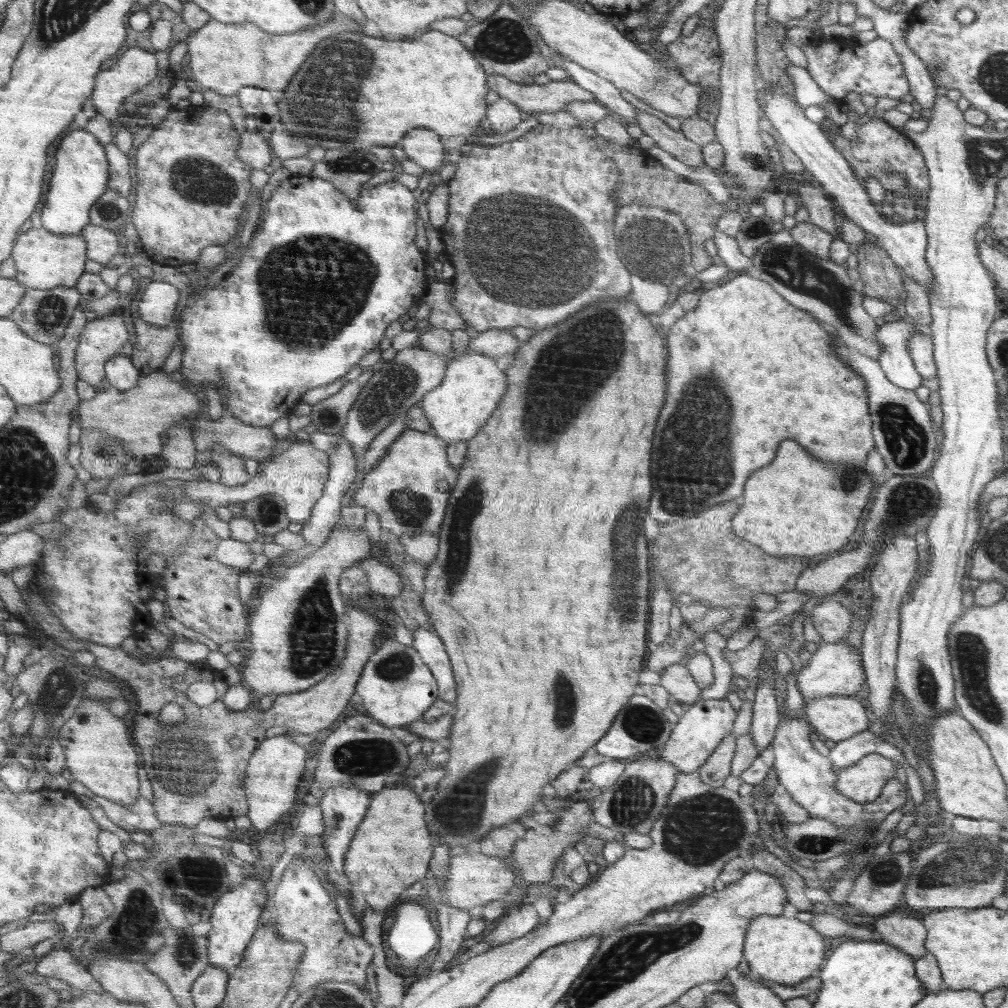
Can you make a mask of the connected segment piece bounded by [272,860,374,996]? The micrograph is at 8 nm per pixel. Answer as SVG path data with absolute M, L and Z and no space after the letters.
M298 860L287 866L272 896L276 907L276 929L284 940L298 940L304 944L306 952L300 962L300 976L296 976L298 996L322 982L352 982L360 988L366 986L366 968L372 962L374 948L372 944L358 944L359 937L354 938L344 930L342 918L336 910L336 901L327 890L306 860Z

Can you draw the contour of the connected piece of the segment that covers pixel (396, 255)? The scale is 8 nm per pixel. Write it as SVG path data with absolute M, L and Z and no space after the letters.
M297 173L283 180L275 189L271 198L267 202L268 212L264 214L264 222L261 228L256 228L256 236L251 238L244 251L242 261L234 267L234 271L226 274L222 282L213 290L203 296L200 292L194 294L192 306L182 314L178 315L176 310L181 300L181 292L171 283L163 281L151 282L148 284L143 298L138 302L139 315L145 321L156 326L167 328L170 324L178 321L181 324L181 334L183 334L183 364L180 370L180 376L202 389L204 382L213 382L222 396L228 396L229 400L224 403L229 405L229 416L236 416L238 419L254 426L270 427L275 420L288 418L293 413L295 405L302 399L306 392L316 387L323 387L325 384L334 383L336 379L344 376L356 362L360 362L364 356L362 352L370 352L380 344L384 337L384 326L390 322L398 320L406 310L417 307L425 296L424 288L429 286L426 280L426 262L422 258L422 252L414 246L416 238L416 214L414 214L414 196L404 184L398 181L388 181L379 184L370 189L362 189L357 194L358 200L350 200L346 194L340 192L336 186L322 178L316 178L312 175L300 175Z

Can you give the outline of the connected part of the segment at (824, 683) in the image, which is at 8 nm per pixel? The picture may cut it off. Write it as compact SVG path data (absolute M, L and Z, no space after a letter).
M820 642L818 649L812 654L809 664L803 667L796 674L796 687L800 694L806 696L808 701L824 695L850 695L860 696L862 684L864 684L865 675L862 668L861 651L853 645L846 643L824 643Z

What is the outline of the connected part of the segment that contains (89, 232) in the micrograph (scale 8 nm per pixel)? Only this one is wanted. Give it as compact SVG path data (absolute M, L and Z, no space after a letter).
M92 224L81 234L87 237L88 256L103 266L110 266L111 260L124 252L124 239L120 231Z

